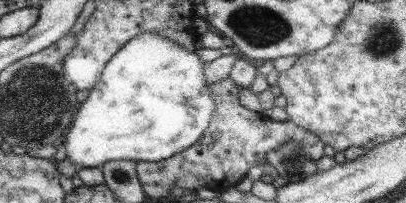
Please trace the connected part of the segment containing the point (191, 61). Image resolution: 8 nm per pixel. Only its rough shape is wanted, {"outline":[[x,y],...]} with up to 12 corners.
{"outline":[[143,32],[65,140],[78,168],[159,162],[217,110],[206,63]]}

